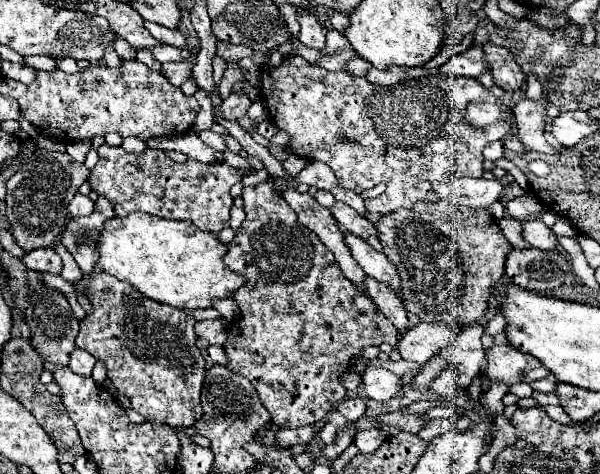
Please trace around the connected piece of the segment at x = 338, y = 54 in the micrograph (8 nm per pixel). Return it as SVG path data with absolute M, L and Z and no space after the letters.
M330 30L326 34L326 46L320 50L320 60L316 60L316 66L326 70L342 70L352 58L356 58L356 52L348 48L348 40L344 40L340 32Z

